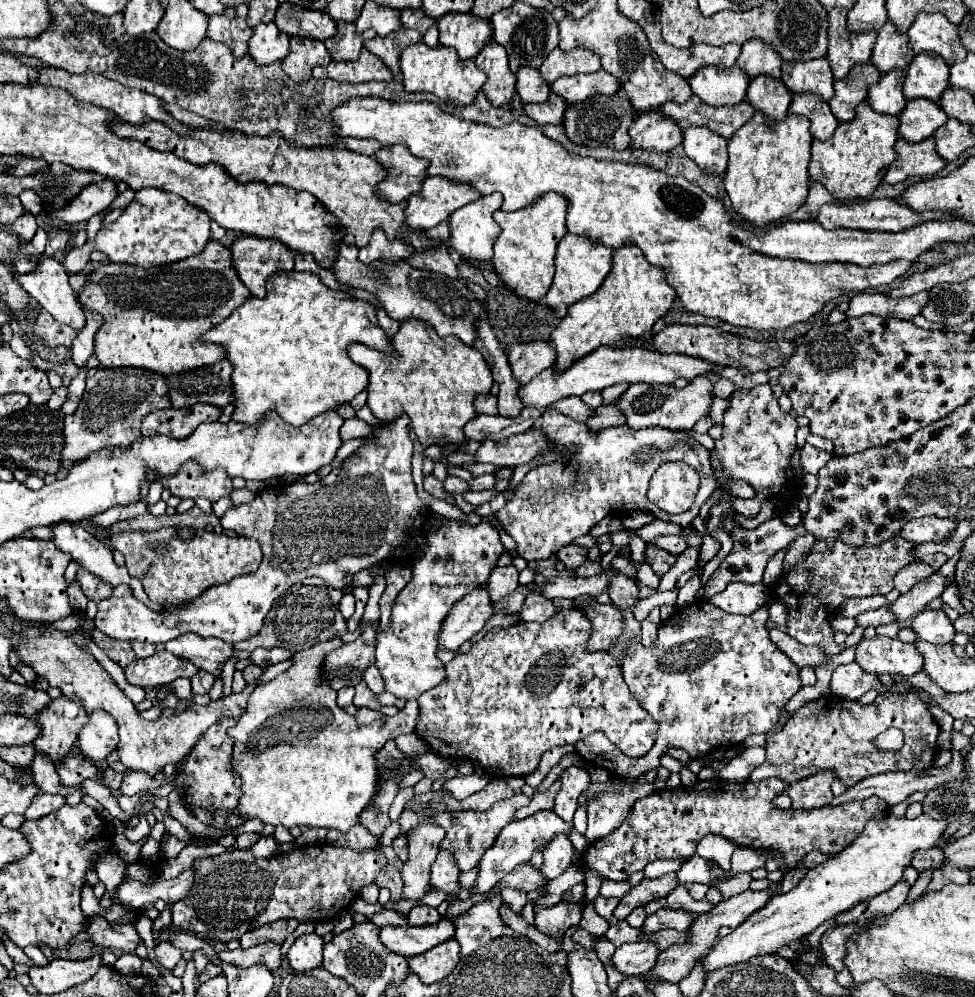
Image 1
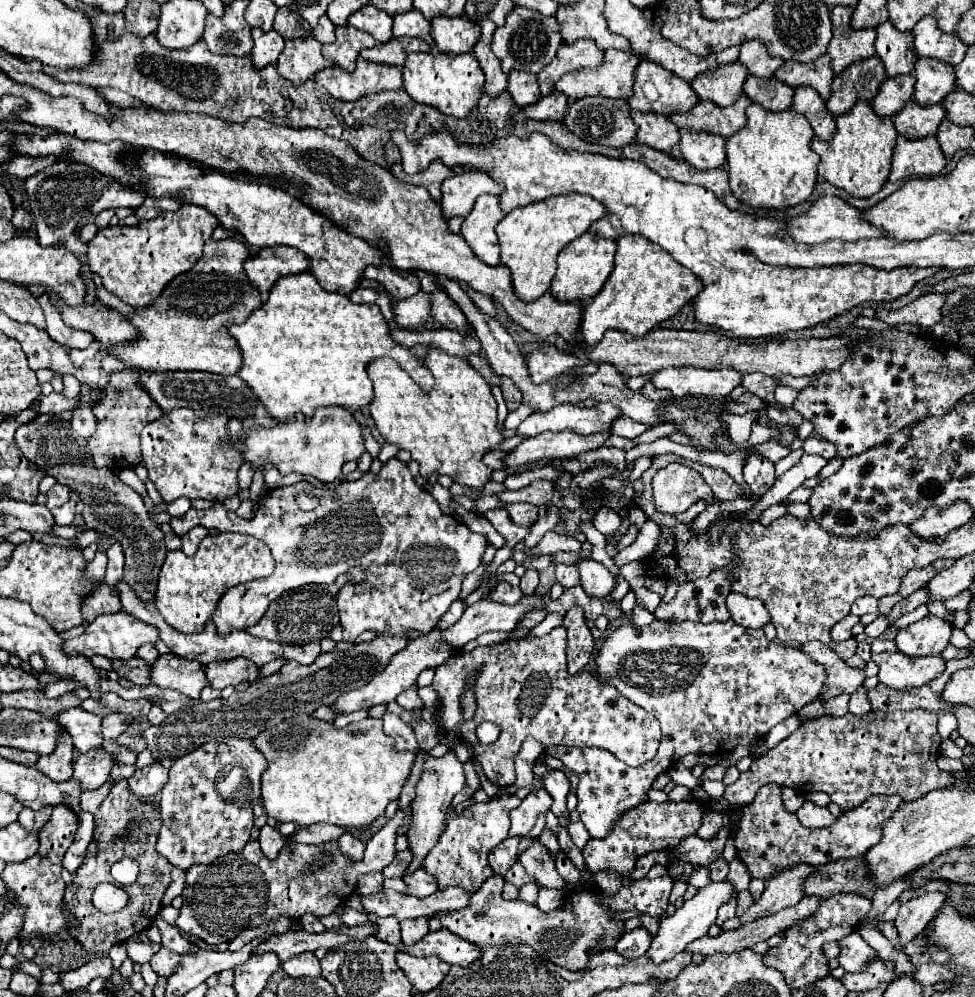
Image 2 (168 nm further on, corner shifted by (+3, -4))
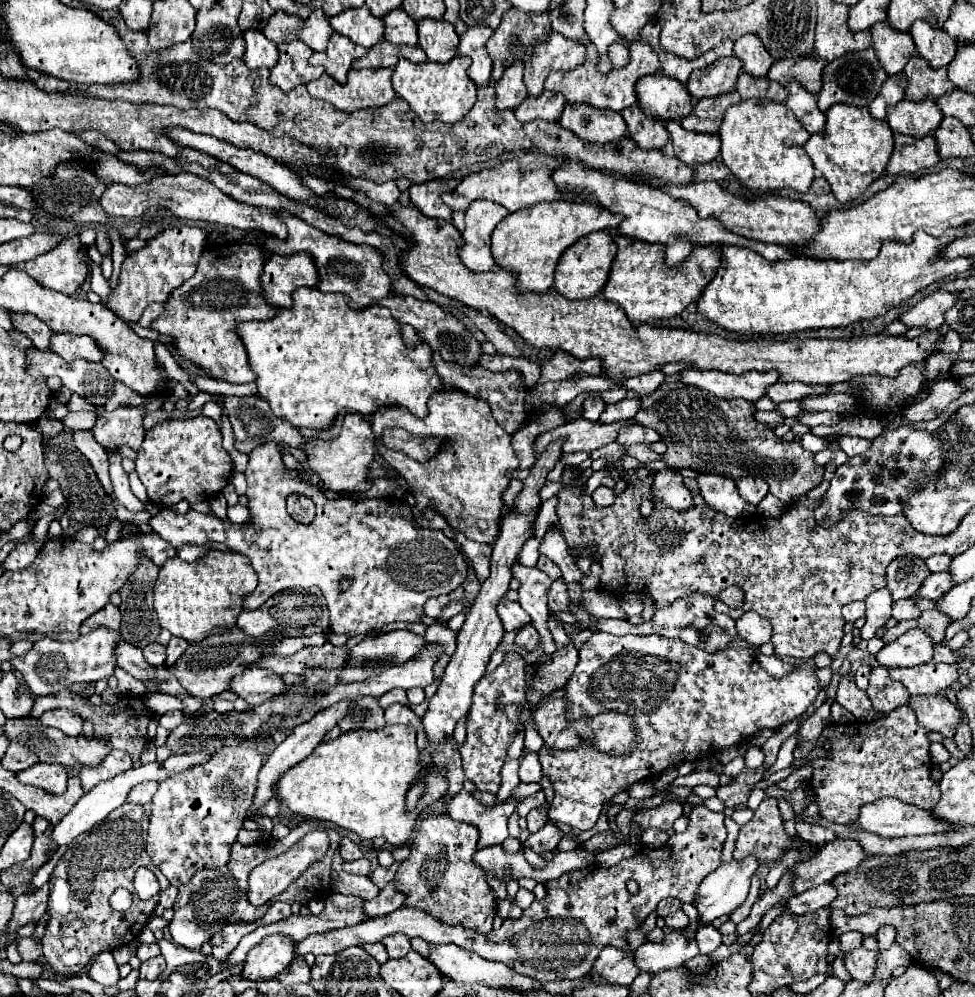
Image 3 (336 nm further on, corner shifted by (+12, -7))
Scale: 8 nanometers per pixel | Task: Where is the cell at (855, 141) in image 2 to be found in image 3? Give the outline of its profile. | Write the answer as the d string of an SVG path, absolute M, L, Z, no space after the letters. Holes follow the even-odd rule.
M837 103L835 107L831 107L827 113L827 121L825 121L825 129L815 133L807 143L805 143L805 151L809 153L815 169L827 179L827 183L831 185L835 197L841 203L853 201L857 199L875 179L879 179L885 173L885 165L891 157L893 151L893 131L889 129L889 125L885 121L877 121L869 115L867 107L853 107L853 105L843 105Z

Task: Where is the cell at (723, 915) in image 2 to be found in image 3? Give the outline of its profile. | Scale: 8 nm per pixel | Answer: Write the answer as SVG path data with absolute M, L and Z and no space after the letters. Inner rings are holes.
M701 925L697 929L695 941L699 945L701 955L711 955L721 945L721 933L717 929L713 929L711 925Z

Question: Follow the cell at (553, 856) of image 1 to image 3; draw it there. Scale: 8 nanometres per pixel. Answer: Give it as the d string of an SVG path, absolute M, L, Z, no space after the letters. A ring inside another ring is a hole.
M545 801L537 809L529 811L529 815L527 815L527 829L529 829L529 833L537 833L547 823L547 811L549 811L549 801Z

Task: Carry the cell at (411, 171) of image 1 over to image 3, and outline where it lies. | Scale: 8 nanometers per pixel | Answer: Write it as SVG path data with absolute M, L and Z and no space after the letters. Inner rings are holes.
M445 177L445 179L435 179L435 181L427 181L421 185L411 185L409 195L413 205L427 217L437 217L437 219L445 219L451 221L451 209L443 203L441 195L447 191L453 191L457 187L457 179L453 177Z

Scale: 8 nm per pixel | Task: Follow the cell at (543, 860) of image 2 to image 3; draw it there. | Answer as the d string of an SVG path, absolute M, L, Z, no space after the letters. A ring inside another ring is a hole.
M549 821L543 829L539 829L537 833L533 833L533 835L529 835L529 839L525 841L525 845L529 845L535 853L545 853L545 851L549 851L549 849L555 849L557 847L557 843L561 841L561 831L559 831L559 827L553 823L553 821Z

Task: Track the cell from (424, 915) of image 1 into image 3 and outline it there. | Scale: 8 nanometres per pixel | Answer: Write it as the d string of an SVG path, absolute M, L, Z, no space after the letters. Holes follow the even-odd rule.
M391 935L381 941L391 959L399 959L411 951L411 939L407 935Z

